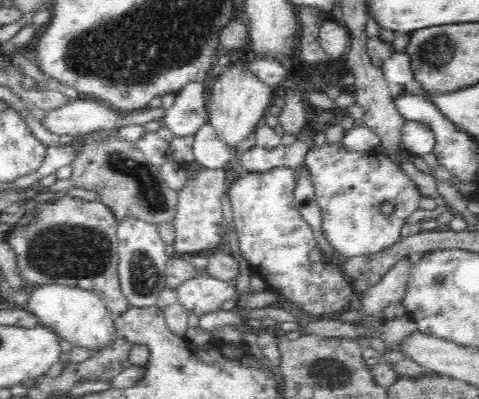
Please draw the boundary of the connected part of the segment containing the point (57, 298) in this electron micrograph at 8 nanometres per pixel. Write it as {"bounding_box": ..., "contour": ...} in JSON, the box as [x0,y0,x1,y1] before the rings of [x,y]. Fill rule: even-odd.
{"bounding_box":[25,285,118,353],"contour":[[[38,285],[28,291],[30,299],[25,304],[27,311],[44,328],[55,332],[60,341],[67,341],[73,348],[86,348],[95,353],[114,346],[118,339],[114,317],[92,291],[60,285]]]}

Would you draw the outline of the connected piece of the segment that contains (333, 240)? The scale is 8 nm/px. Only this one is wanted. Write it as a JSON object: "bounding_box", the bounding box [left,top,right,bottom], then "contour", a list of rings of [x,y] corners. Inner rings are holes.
{"bounding_box":[304,143,424,259],"contour":[[[326,143],[321,147],[311,145],[309,147],[307,155],[305,156],[304,164],[310,171],[312,184],[314,185],[316,191],[316,198],[321,208],[322,222],[320,222],[320,227],[322,227],[322,235],[324,235],[324,239],[326,239],[326,242],[330,244],[330,247],[332,247],[334,251],[336,250],[336,252],[338,252],[338,254],[340,254],[342,258],[349,259],[357,256],[372,256],[373,254],[378,254],[379,252],[390,248],[393,244],[396,244],[396,242],[401,239],[400,230],[402,230],[402,227],[404,226],[404,224],[406,224],[406,220],[408,220],[408,217],[415,210],[419,209],[420,199],[424,197],[419,191],[419,188],[416,186],[416,183],[400,168],[400,166],[396,162],[390,160],[388,157],[384,157],[384,155],[377,153],[374,150],[366,152],[348,152],[344,150],[344,147],[342,147],[342,143]],[[385,202],[389,202],[390,204],[392,204],[392,212],[384,213],[384,211],[382,211],[382,206]]]}

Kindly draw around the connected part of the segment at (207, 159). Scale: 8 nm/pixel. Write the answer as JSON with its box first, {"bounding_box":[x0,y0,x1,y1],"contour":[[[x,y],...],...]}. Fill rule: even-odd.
{"bounding_box":[193,122,233,170],"contour":[[[208,122],[195,132],[193,155],[195,160],[210,170],[224,169],[224,166],[233,160],[228,145],[216,137]]]}

